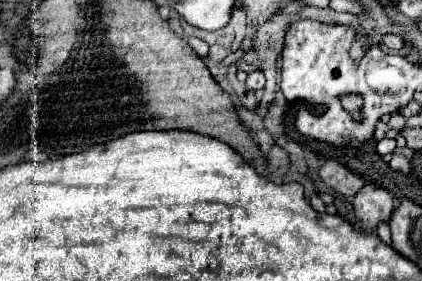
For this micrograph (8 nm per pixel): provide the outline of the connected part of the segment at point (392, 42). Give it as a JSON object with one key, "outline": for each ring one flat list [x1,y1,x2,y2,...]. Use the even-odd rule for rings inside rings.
{"outline":[[387,33,387,35,383,35,383,39,381,39,381,45,383,45,385,49,389,49,389,51,399,51,399,49,405,45,405,41,403,41,401,37,397,37,397,35,391,35,391,33]]}

